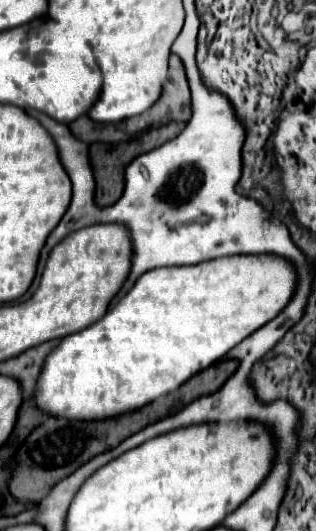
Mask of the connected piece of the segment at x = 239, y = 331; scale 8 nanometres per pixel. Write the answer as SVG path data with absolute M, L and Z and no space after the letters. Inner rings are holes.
M223 256L197 266L149 270L137 278L133 288L101 320L65 336L45 356L29 400L39 412L69 422L107 420L135 412L159 396L177 390L191 376L223 358L261 324L277 316L293 288L295 272L279 256Z

